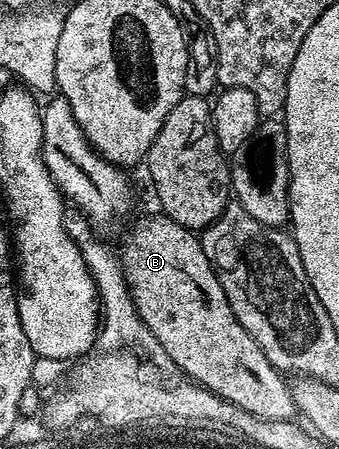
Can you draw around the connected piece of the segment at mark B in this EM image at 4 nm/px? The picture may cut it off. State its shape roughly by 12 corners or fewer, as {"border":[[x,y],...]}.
{"border":[[163,214],[118,258],[169,364],[260,419],[289,380],[242,329],[199,234]]}

